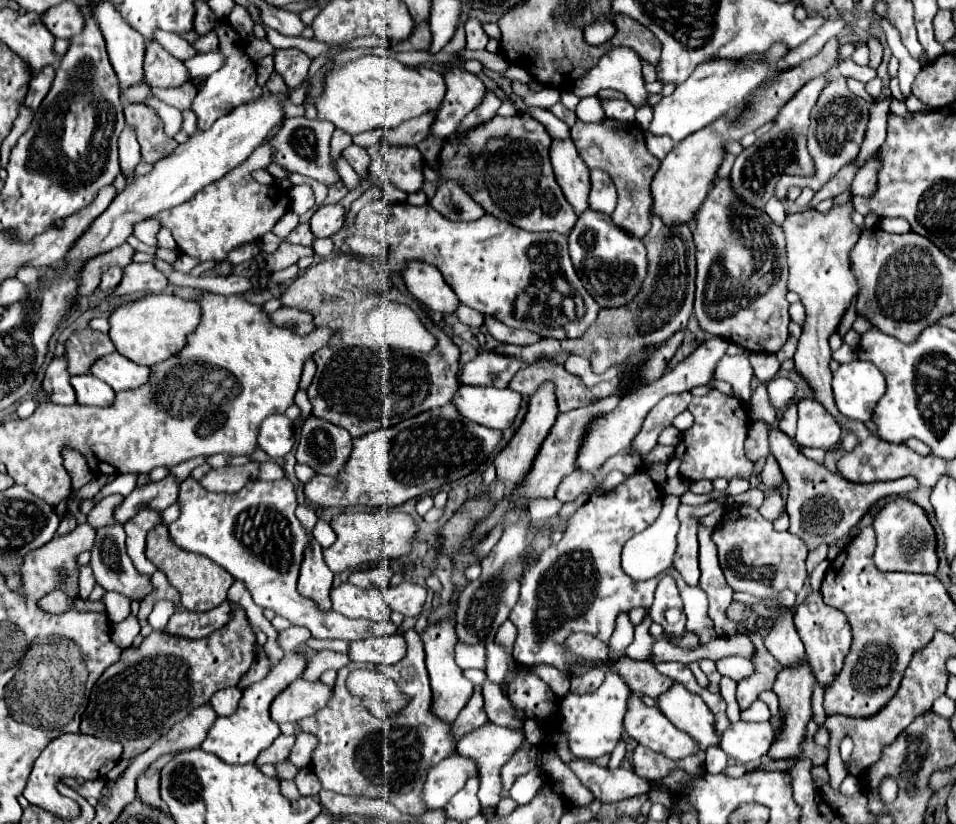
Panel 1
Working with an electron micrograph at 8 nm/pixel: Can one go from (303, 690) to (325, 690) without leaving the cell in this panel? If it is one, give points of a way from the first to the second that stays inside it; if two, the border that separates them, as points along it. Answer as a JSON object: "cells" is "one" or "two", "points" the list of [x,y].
{"cells":"one","points":[[314,692]]}

